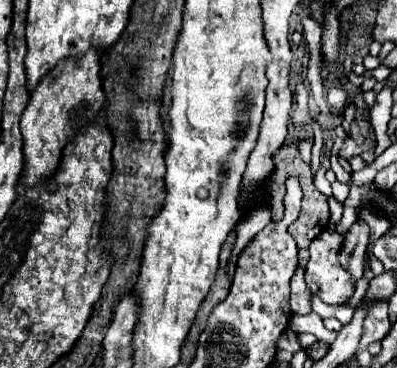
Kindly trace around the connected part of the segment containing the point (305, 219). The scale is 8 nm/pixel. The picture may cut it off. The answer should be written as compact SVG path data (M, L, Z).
M301 171L293 173L303 189L303 205L301 205L301 213L299 219L289 227L291 237L297 241L299 249L307 249L311 239L315 239L315 235L319 235L319 231L325 231L327 223L329 223L329 205L325 195L321 195L317 191L315 197L311 197L311 175L301 175Z

